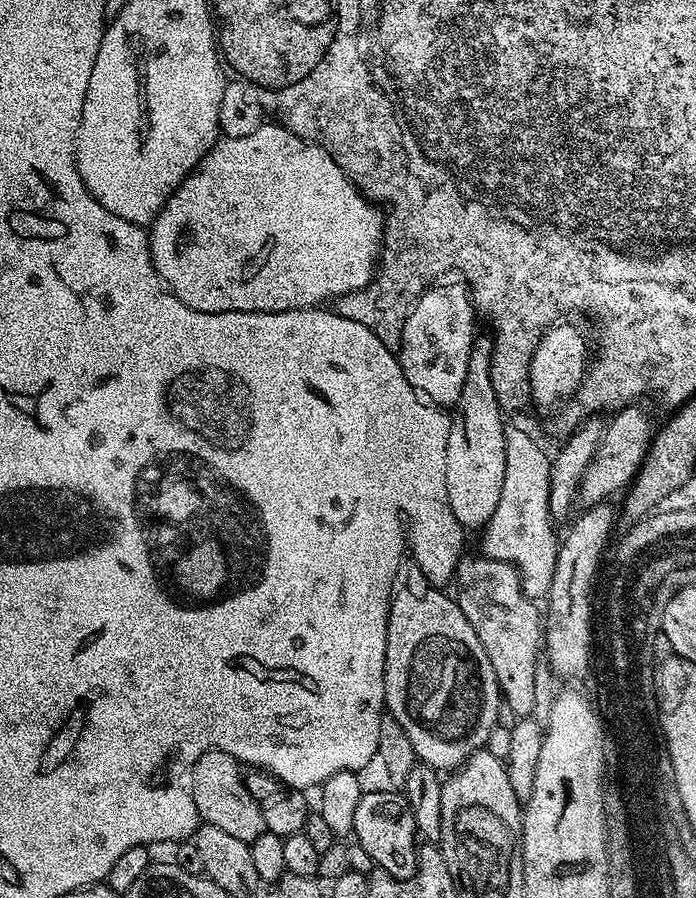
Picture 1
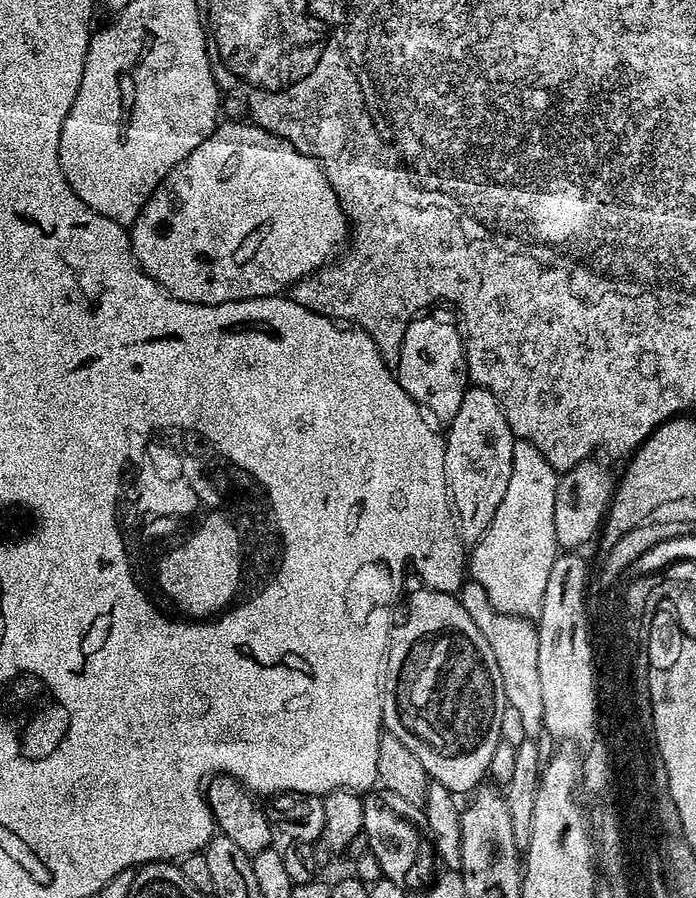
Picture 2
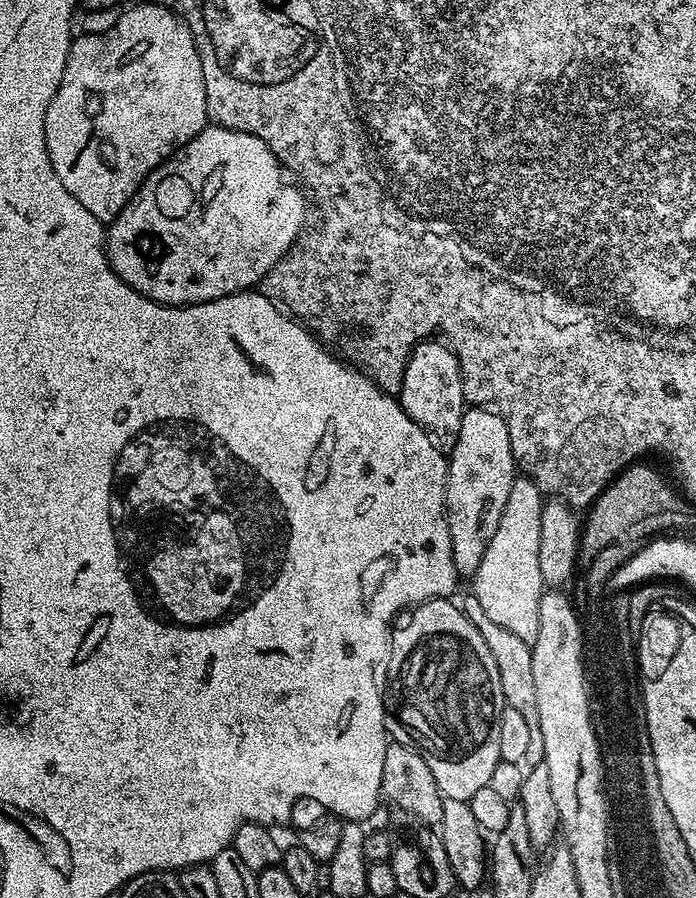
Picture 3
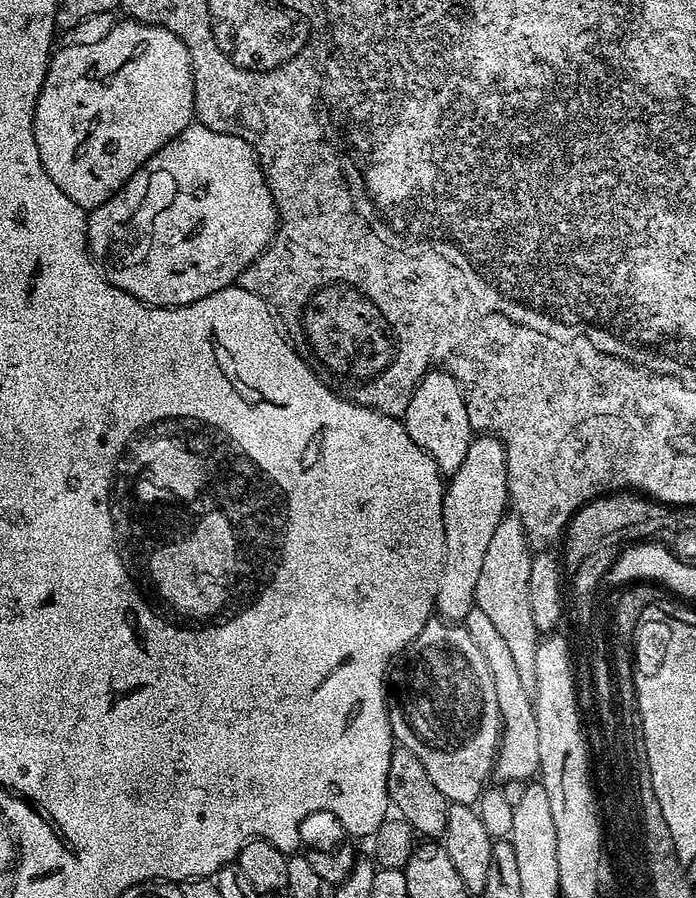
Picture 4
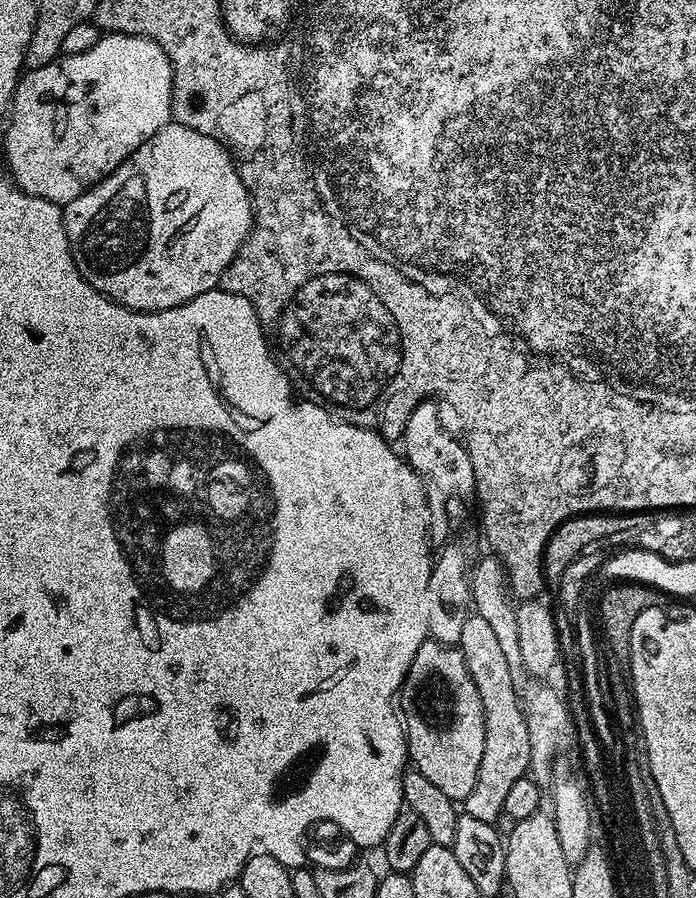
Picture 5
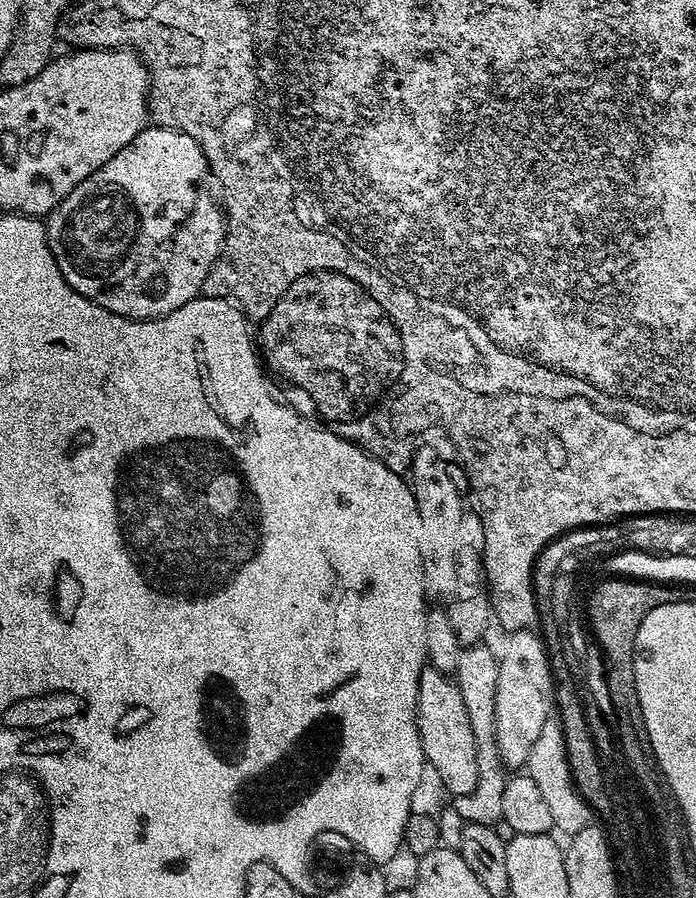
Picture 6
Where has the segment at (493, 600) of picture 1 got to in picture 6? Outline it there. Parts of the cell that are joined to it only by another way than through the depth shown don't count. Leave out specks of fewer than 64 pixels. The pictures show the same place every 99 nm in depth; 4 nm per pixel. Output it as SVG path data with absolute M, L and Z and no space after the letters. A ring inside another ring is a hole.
M477 642L460 649L454 683L466 702L466 715L470 717L470 730L474 730L474 742L478 754L478 786L470 794L455 797L450 807L462 814L465 824L499 825L503 821L502 790L506 779L495 736L495 686L498 684L497 653L491 652L484 642Z

